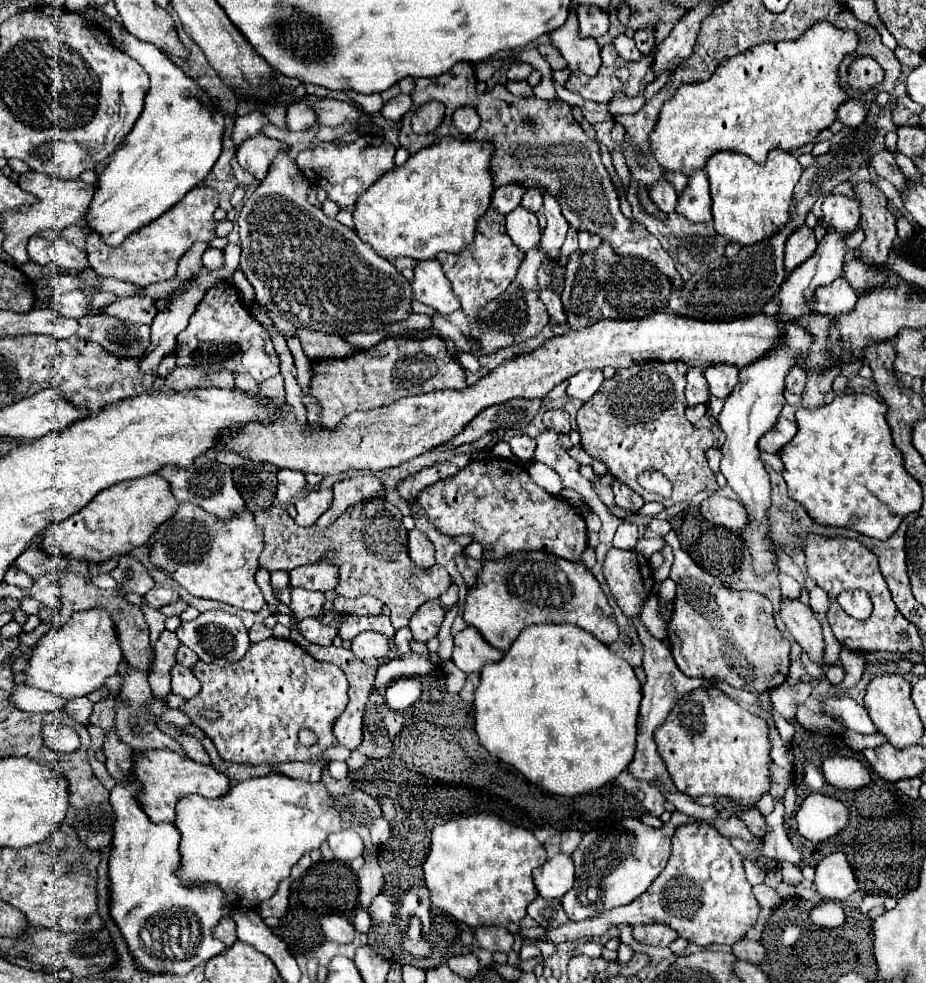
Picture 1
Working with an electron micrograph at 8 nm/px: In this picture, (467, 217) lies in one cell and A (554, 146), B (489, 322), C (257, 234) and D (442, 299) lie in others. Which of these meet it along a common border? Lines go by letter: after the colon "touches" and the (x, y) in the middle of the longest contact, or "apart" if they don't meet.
A: touches (491, 156)
B: apart
C: touches (370, 246)
D: touches (426, 259)

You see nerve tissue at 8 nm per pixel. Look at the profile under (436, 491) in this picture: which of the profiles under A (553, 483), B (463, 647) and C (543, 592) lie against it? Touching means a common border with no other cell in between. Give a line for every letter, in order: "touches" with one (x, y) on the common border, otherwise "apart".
A: touches (538, 484)
B: apart
C: touches (534, 550)

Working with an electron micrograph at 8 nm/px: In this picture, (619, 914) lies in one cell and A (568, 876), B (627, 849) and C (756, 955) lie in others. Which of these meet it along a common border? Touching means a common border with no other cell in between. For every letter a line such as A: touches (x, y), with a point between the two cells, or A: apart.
A: apart
B: touches (640, 894)
C: touches (738, 939)

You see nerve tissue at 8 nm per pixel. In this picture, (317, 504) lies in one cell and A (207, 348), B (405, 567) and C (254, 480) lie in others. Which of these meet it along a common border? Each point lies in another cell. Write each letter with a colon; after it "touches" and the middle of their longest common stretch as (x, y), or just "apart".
A: apart
B: touches (303, 525)
C: apart

